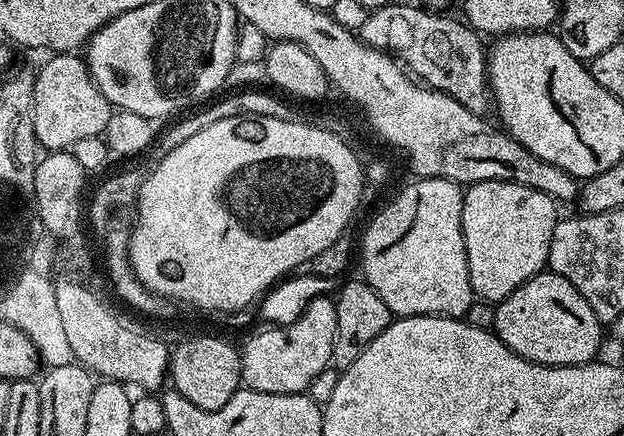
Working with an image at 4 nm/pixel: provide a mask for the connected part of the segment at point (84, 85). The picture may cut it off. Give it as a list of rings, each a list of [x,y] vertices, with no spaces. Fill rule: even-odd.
[[[56,53],[45,59],[48,60],[41,65],[40,71],[38,67],[34,81],[34,133],[37,144],[45,152],[67,151],[82,138],[103,136],[114,108],[108,102],[107,97],[100,92],[95,81],[92,80],[87,62],[76,53]]]

